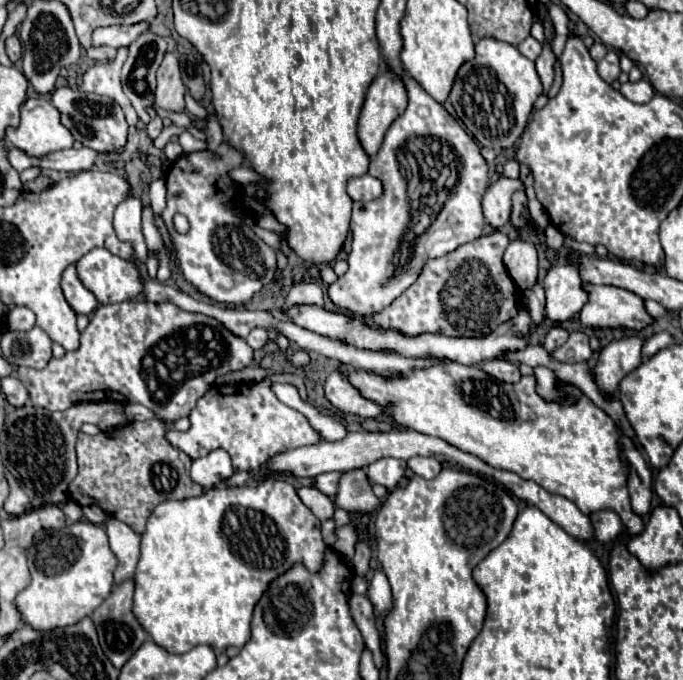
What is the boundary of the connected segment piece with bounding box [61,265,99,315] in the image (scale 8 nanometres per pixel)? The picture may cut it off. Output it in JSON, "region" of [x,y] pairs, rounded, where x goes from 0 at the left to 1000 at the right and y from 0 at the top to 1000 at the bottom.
{"region":[[[104,390],[104,393],[92,401],[89,422],[92,422],[92,431],[95,431],[98,446],[104,449],[104,454],[107,454],[113,463],[133,463],[133,460],[145,451],[145,443],[139,440],[139,434],[136,434],[133,428],[127,428],[127,425],[122,422],[122,416],[116,413],[116,407],[113,407],[113,401],[110,401],[110,390]]]}

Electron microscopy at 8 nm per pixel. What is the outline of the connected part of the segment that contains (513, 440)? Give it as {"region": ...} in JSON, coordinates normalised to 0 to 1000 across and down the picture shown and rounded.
{"region":[[[646,534],[619,543],[605,543],[587,554],[567,554],[564,549],[520,543],[511,537],[496,537],[493,546],[540,590],[555,593],[567,601],[575,622],[643,643],[663,657],[707,675],[725,690],[739,690],[757,696],[763,704],[783,707],[810,728],[821,728],[839,737],[857,757],[880,749],[898,749],[915,769],[918,787],[927,790],[941,781],[941,763],[927,754],[921,737],[921,687],[909,675],[909,637],[903,634],[898,616],[880,604],[862,584],[857,584],[845,569],[833,569],[824,593],[801,593],[783,578],[783,554],[763,554],[760,563],[734,563],[719,557],[701,540],[684,540],[672,534]]]}

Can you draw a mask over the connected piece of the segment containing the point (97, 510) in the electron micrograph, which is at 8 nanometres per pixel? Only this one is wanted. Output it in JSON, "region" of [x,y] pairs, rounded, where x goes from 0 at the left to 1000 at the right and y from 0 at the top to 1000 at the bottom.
{"region":[[[142,743],[119,746],[119,751],[122,751],[122,760],[124,760],[127,766],[139,769],[139,772],[148,772],[148,769],[154,769],[154,766],[157,766],[157,754],[154,754],[148,746],[142,746]]]}

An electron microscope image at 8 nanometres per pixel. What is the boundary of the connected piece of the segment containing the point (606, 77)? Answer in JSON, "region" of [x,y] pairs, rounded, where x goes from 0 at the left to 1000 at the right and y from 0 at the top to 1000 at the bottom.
{"region":[[[892,72],[892,78],[874,93],[874,104],[877,104],[877,110],[883,113],[883,118],[892,124],[905,116],[909,100],[906,84],[903,84],[903,78],[898,72]]]}

